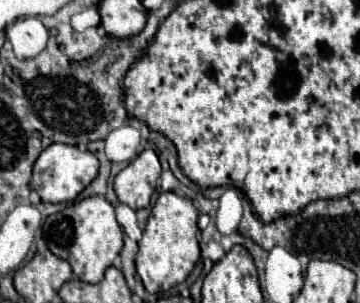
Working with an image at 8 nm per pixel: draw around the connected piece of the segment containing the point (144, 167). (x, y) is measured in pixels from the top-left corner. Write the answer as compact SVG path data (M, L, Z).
M146 148L136 160L132 160L114 180L116 196L122 204L132 210L146 208L156 190L156 180L160 178L162 168L156 152Z

